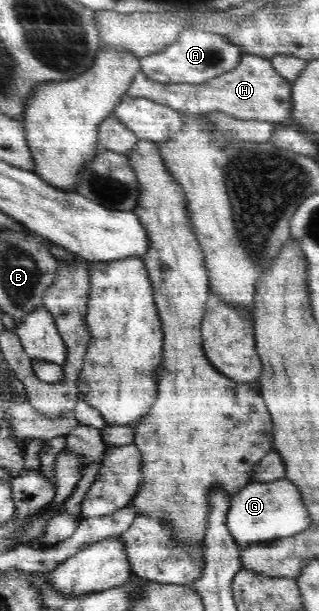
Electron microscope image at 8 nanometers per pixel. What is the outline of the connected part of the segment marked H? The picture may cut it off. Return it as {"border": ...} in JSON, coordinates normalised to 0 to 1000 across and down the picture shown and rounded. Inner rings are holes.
{"border":[[[765,88],[749,108],[630,137],[505,137],[429,118],[395,154],[414,159],[448,159],[483,164],[567,183],[605,187],[693,182],[743,195],[815,196],[875,201],[906,193],[918,180],[915,134],[881,126],[856,111],[846,95]]]}

